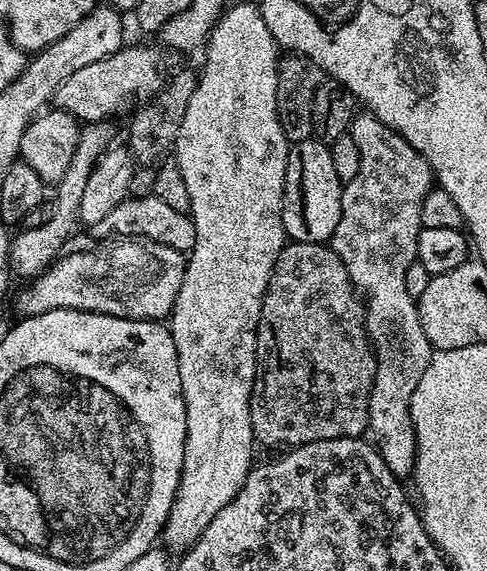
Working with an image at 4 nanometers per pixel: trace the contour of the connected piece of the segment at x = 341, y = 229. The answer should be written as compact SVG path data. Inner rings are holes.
M355 115L348 134L356 146L360 146L360 170L356 178L345 181L340 222L336 222L336 230L330 235L328 246L338 255L340 262L344 262L344 270L348 270L348 278L360 290L366 310L365 329L376 358L376 378L372 382L372 394L368 402L369 435L374 435L372 443L378 449L380 458L384 458L388 470L392 470L394 476L406 478L413 473L416 458L416 430L412 426L410 403L416 382L420 382L420 378L424 378L424 370L428 370L432 349L428 334L424 334L424 326L420 326L416 298L408 294L404 278L408 274L408 266L416 262L418 235L423 228L422 199L430 193L435 183L434 173L428 161L412 150L401 134L384 126L384 122L375 116Z

